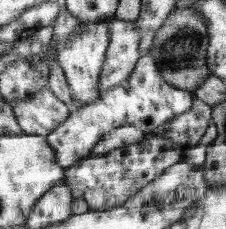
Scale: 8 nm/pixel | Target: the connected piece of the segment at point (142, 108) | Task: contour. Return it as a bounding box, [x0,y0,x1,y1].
[45,50,195,171]

